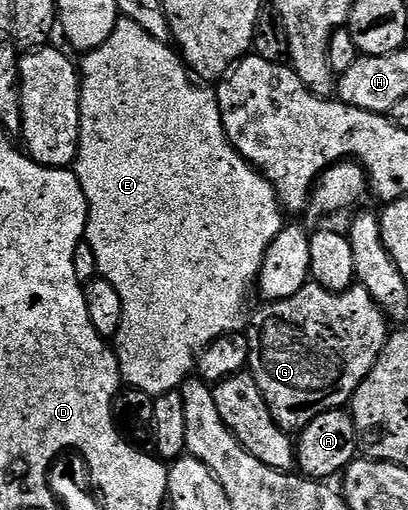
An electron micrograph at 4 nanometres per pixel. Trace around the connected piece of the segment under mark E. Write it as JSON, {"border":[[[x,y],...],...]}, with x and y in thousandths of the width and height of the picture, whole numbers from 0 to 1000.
{"border":[[[287,37],[270,75],[228,102],[213,104],[194,127],[196,137],[196,292],[186,304],[181,335],[216,390],[216,453],[211,476],[230,490],[230,514],[240,514],[243,547],[270,553],[299,584],[299,639],[279,669],[284,704],[294,710],[294,735],[316,763],[355,769],[375,780],[429,769],[473,735],[485,700],[529,667],[576,653],[596,631],[598,594],[608,571],[620,571],[654,490],[701,445],[701,424],[676,386],[667,359],[637,343],[608,316],[588,308],[588,296],[559,275],[544,239],[539,204],[527,178],[471,167],[473,151],[439,100],[409,84],[370,73],[336,43]]]}

